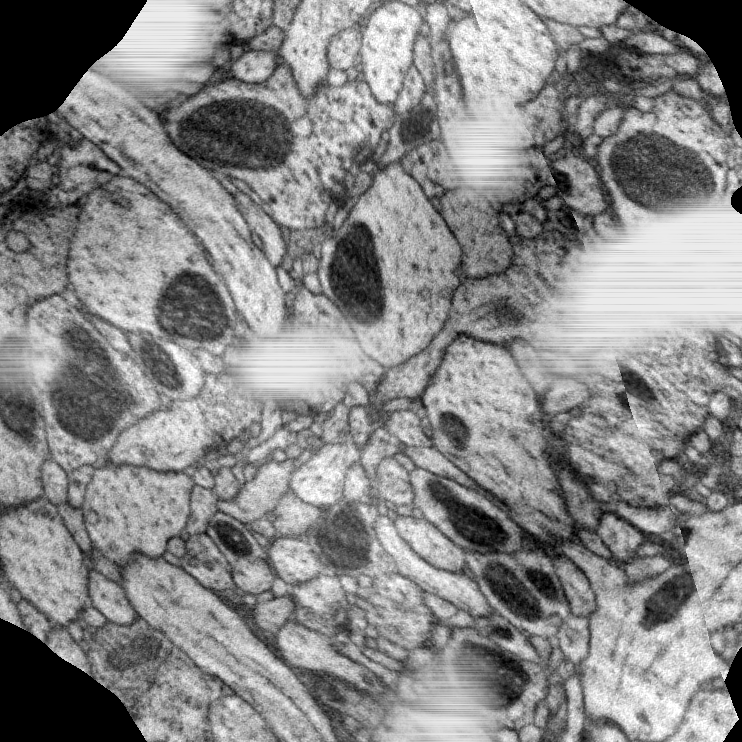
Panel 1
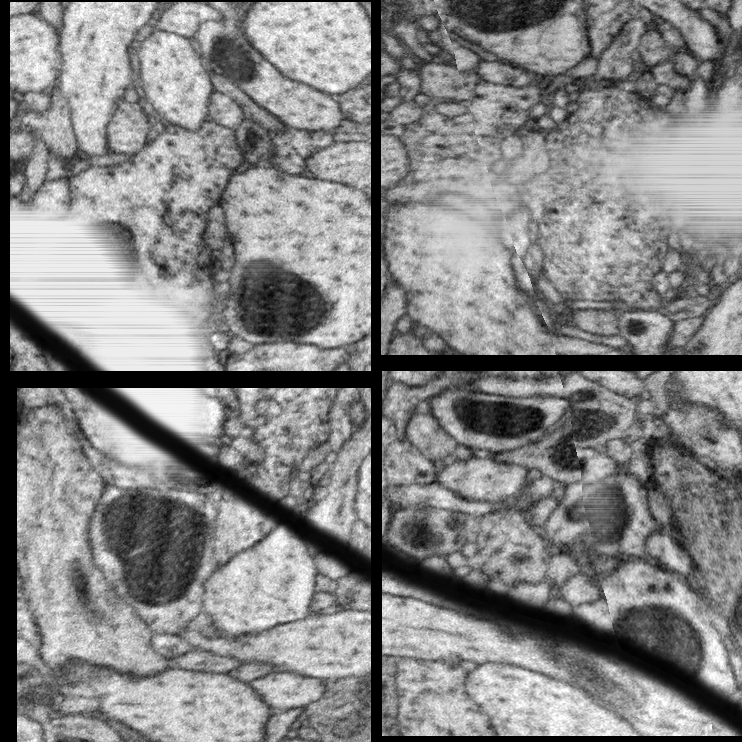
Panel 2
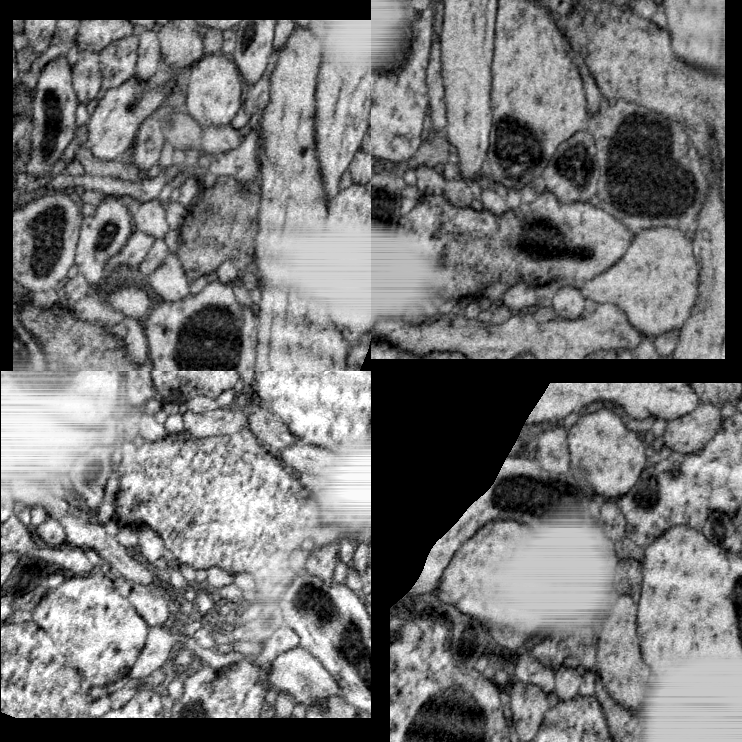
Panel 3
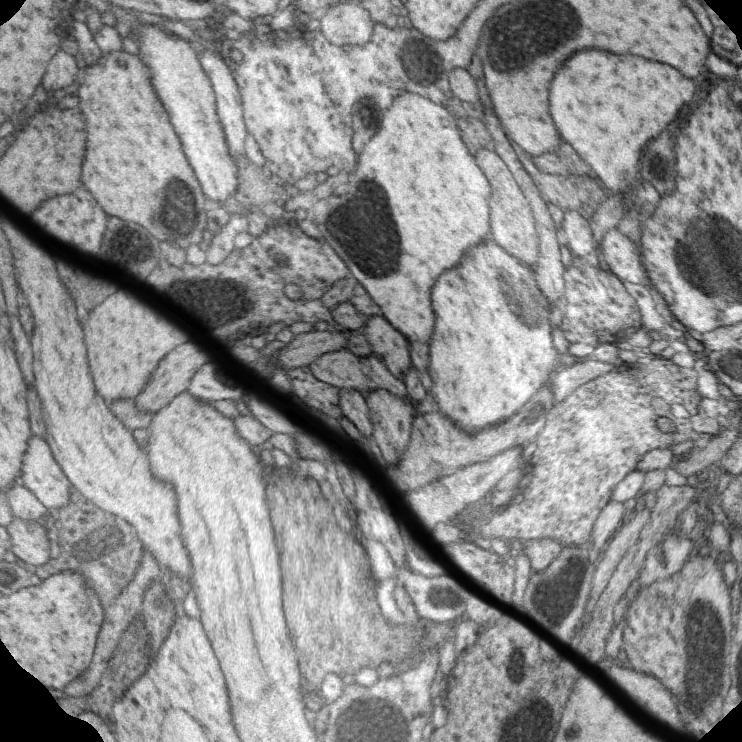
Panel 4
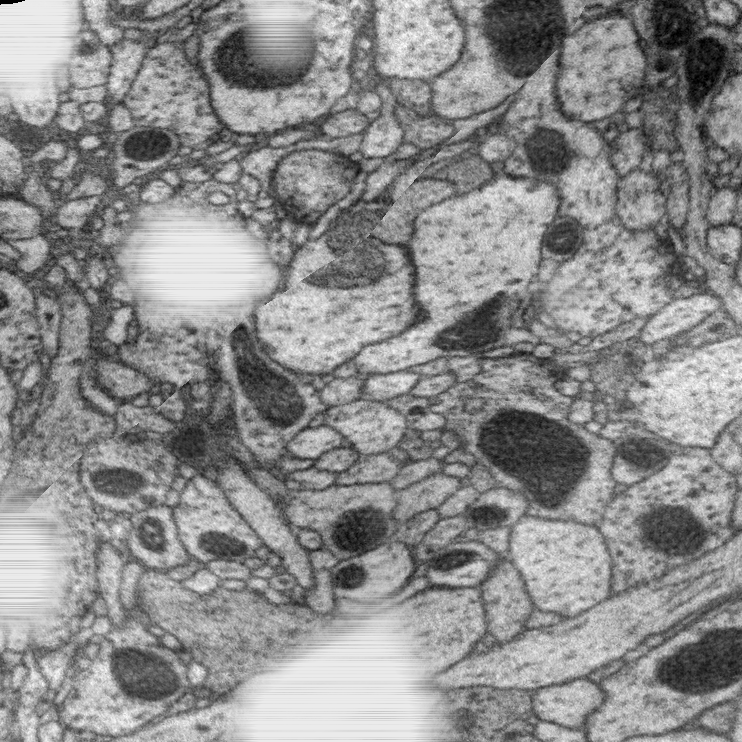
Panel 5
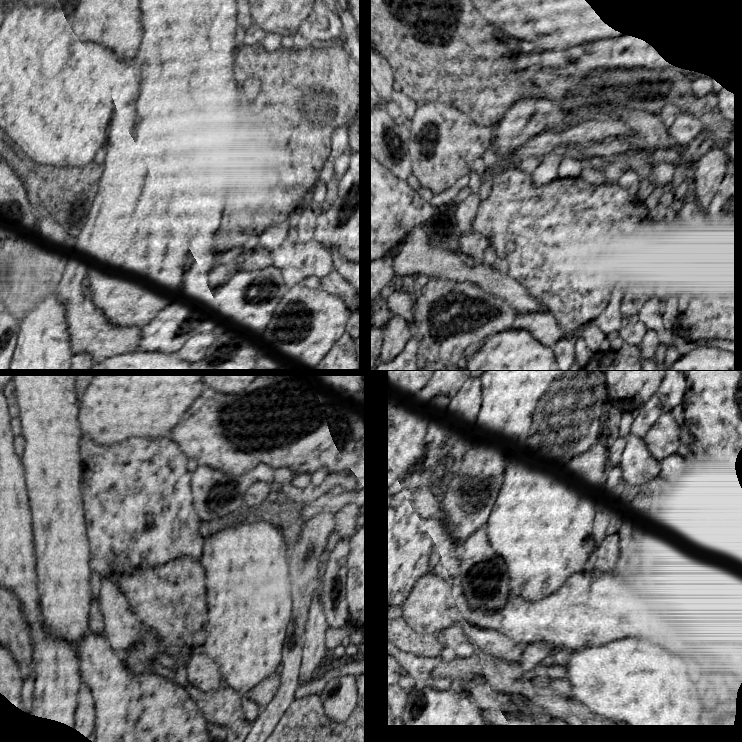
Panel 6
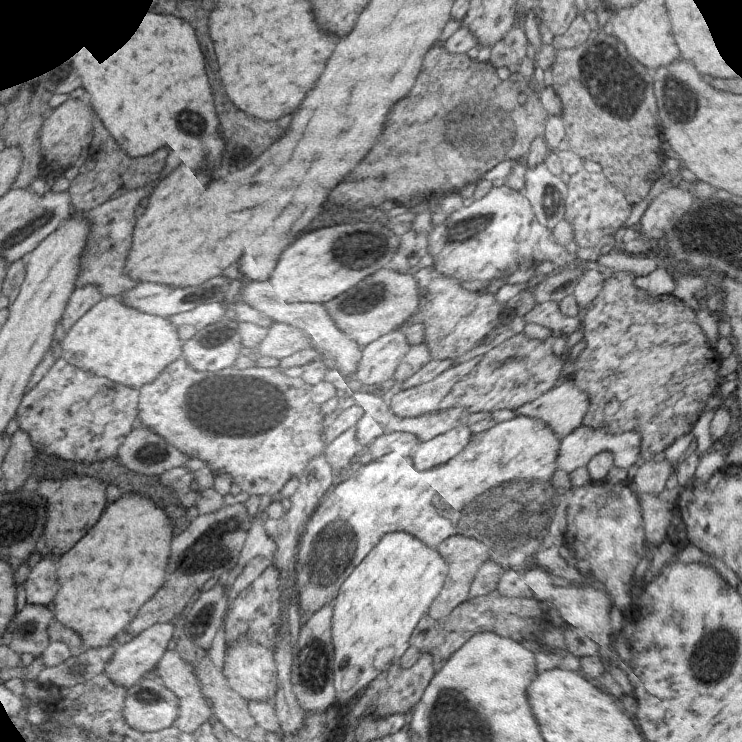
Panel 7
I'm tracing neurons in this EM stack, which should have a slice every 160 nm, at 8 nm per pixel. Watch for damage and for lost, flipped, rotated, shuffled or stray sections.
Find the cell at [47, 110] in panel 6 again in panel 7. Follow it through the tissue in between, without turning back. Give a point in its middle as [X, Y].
[267, 49]

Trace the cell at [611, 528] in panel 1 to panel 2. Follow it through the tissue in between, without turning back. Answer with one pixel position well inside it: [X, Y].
[646, 330]

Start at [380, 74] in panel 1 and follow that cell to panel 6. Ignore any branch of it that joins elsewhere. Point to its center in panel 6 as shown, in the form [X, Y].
[641, 685]

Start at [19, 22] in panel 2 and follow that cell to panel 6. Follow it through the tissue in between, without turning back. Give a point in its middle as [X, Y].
[430, 720]

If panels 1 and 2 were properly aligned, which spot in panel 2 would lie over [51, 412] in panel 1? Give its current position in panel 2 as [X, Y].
[138, 609]

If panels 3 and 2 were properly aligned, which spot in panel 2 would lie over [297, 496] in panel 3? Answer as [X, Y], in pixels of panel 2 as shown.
[555, 271]

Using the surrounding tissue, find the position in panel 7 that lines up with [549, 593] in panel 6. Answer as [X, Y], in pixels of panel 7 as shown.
[354, 678]

